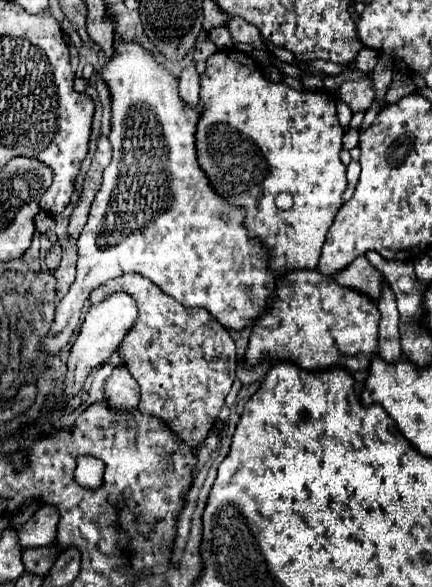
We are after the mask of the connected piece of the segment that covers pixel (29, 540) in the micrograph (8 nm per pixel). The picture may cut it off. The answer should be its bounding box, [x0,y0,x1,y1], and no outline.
[19,504,59,546]

